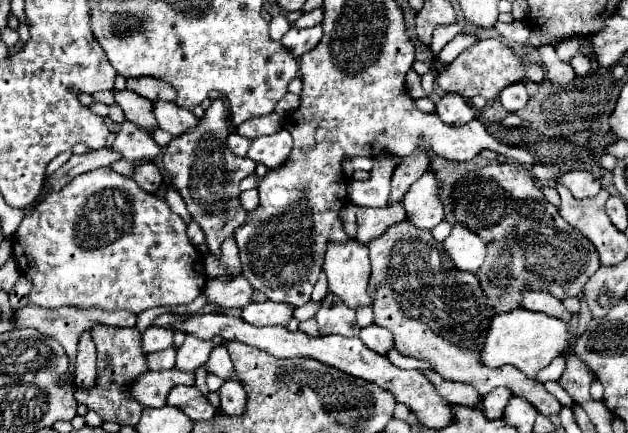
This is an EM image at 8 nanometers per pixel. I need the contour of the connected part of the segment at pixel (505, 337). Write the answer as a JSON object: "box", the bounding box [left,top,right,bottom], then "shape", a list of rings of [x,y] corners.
{"box":[481,309,579,377],"shape":[[[515,309],[511,313],[501,313],[491,319],[485,345],[481,349],[481,361],[487,367],[503,367],[513,365],[519,371],[523,371],[527,377],[535,377],[539,369],[549,365],[563,349],[567,349],[569,339],[577,331],[579,315],[573,315],[571,327],[567,329],[565,321],[557,317],[549,317],[543,313],[527,311],[527,309]]]}

